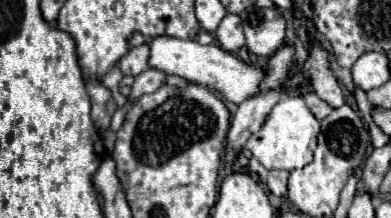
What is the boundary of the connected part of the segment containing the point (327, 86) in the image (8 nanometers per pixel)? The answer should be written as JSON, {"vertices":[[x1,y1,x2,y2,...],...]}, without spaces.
{"vertices":[[319,44,311,46,309,60,305,62,305,72,309,74,309,80,311,80,315,94,323,102,327,102,331,108,339,108,339,106,345,104,343,92,341,92,331,68,329,68,327,52]]}

